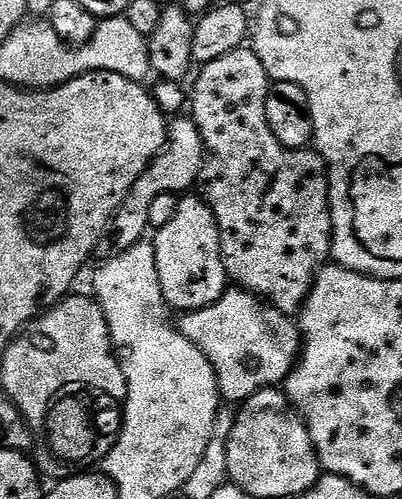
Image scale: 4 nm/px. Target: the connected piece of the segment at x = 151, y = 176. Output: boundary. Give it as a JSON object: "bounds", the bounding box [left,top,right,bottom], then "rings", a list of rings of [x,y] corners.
{"bounds":[109,115,205,254],"rings":[[[179,115],[170,122],[167,147],[152,161],[151,166],[133,183],[133,187],[125,195],[109,226],[112,254],[129,251],[138,241],[144,240],[149,233],[149,207],[153,199],[162,193],[186,194],[196,188],[199,173],[203,170],[205,146],[201,139],[201,131],[195,126],[190,116]]]}

